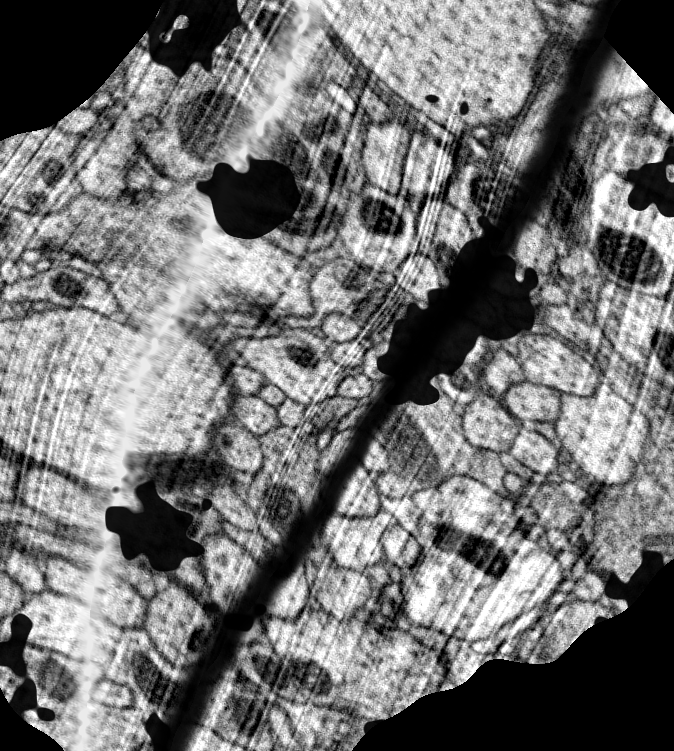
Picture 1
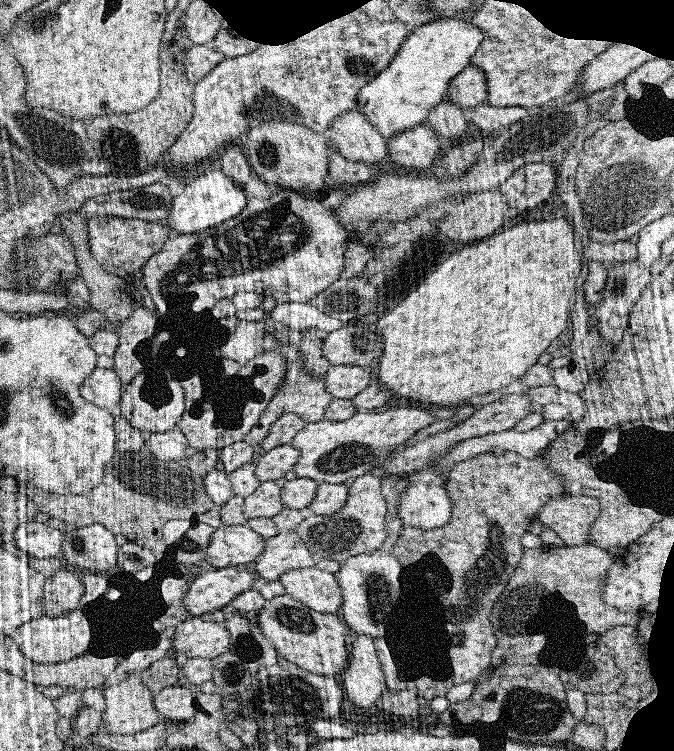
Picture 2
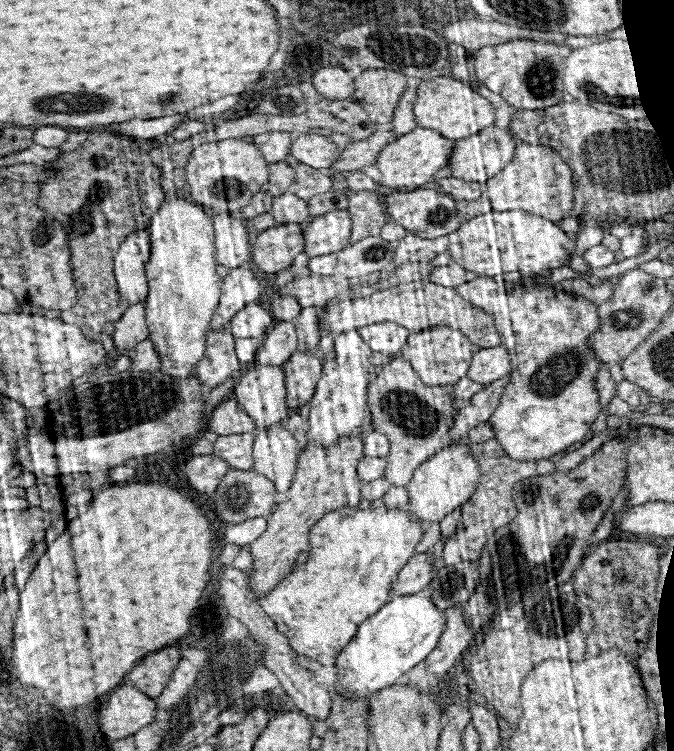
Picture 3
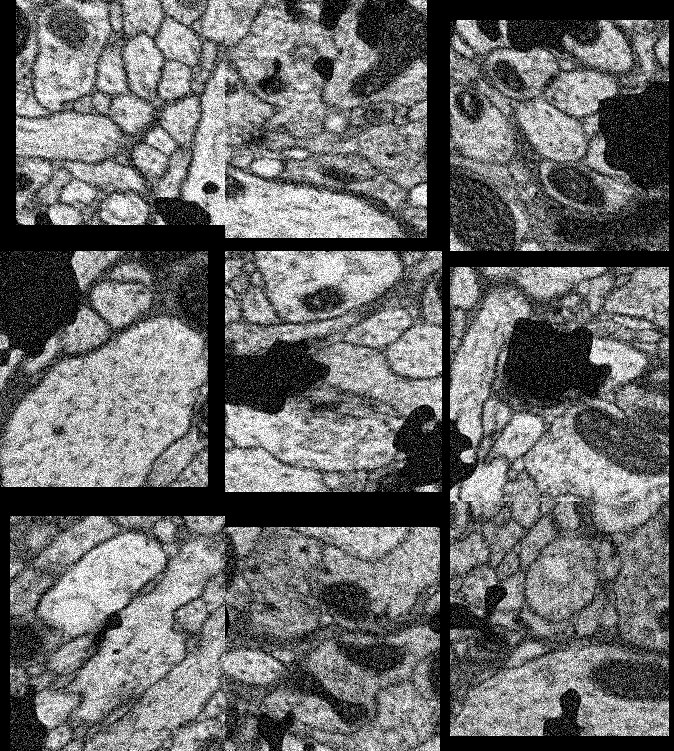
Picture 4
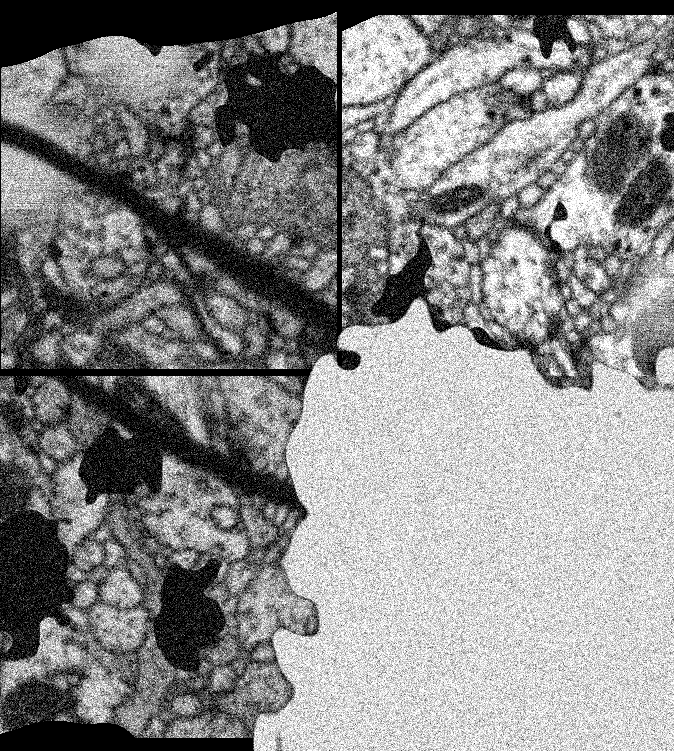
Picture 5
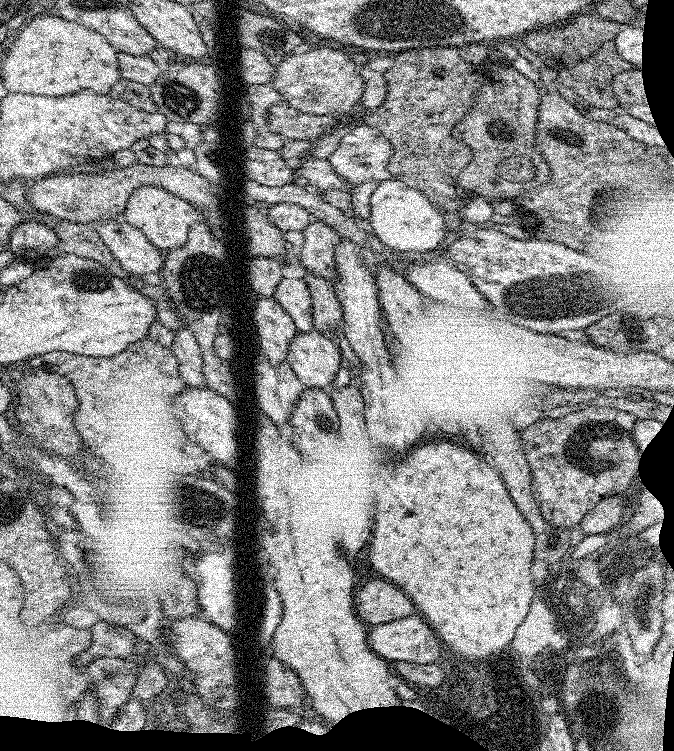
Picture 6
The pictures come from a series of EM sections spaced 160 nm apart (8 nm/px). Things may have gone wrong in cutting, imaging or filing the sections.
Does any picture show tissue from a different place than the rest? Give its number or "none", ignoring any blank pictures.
5

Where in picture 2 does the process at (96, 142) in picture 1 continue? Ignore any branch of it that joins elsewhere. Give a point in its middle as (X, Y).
(571, 515)

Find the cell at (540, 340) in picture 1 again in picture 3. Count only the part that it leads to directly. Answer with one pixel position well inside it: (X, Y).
(455, 110)

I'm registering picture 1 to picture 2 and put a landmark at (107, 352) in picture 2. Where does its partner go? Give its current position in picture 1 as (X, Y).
(368, 560)

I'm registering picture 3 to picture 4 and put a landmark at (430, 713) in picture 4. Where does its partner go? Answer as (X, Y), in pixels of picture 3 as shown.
(443, 557)

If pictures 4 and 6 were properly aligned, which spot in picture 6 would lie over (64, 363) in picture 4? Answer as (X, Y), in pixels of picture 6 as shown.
(376, 564)

